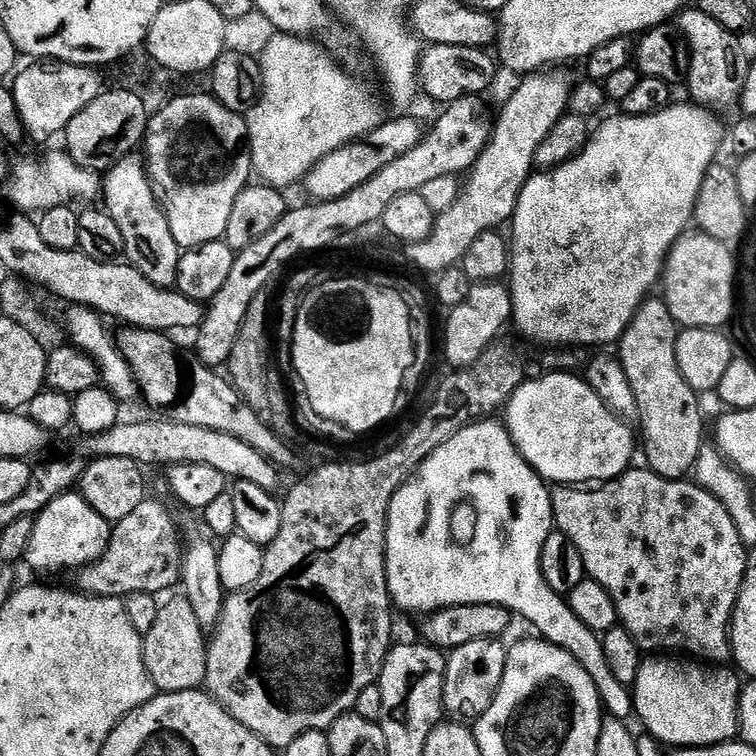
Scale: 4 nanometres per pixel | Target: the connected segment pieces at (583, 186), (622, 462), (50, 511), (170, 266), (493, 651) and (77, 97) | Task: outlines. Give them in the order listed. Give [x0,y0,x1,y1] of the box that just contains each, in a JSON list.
[[510,102,722,345],[506,370,632,486],[26,490,113,572],[102,162,182,288],[444,639,508,722],[10,63,102,144]]

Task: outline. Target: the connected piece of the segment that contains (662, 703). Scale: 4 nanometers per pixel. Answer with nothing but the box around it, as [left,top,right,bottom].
[634,658,741,749]

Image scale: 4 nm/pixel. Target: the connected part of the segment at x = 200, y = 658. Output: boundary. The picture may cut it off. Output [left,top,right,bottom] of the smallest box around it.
[144,602,209,693]

